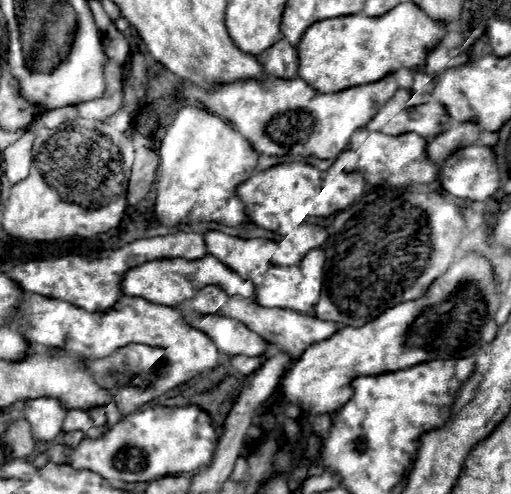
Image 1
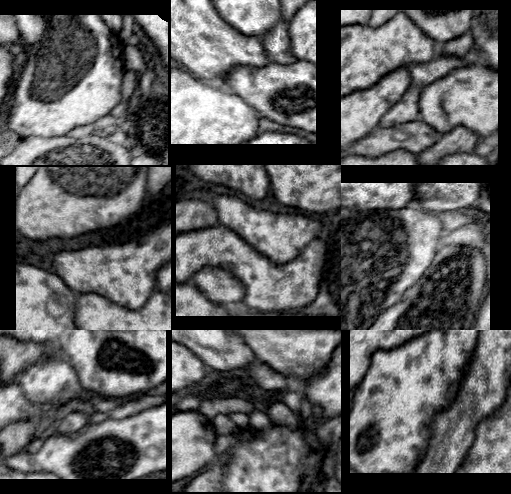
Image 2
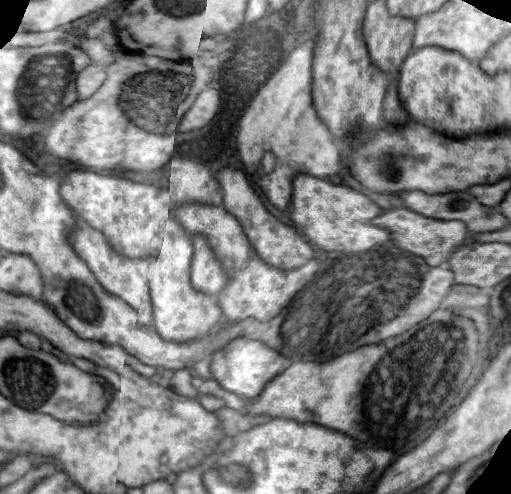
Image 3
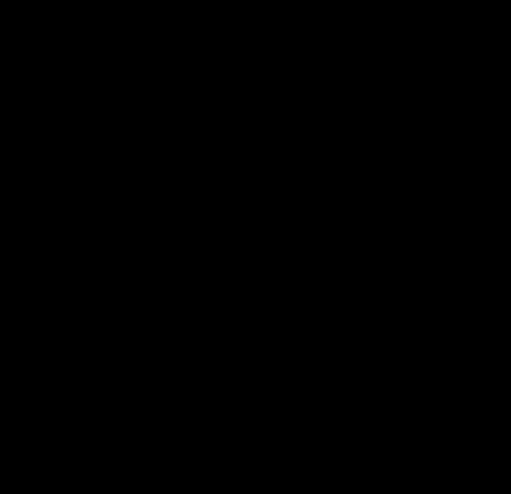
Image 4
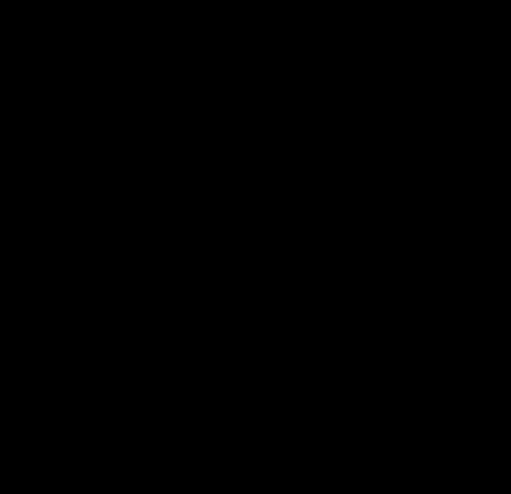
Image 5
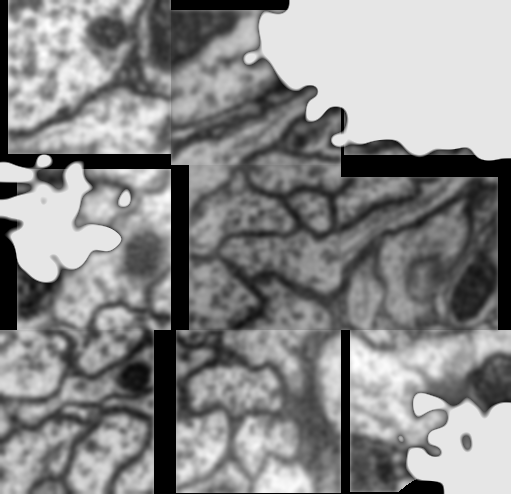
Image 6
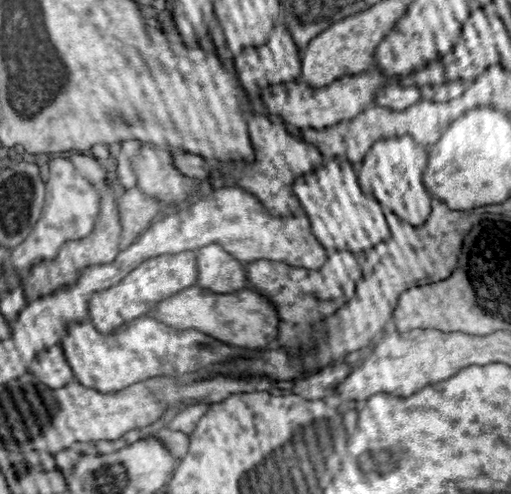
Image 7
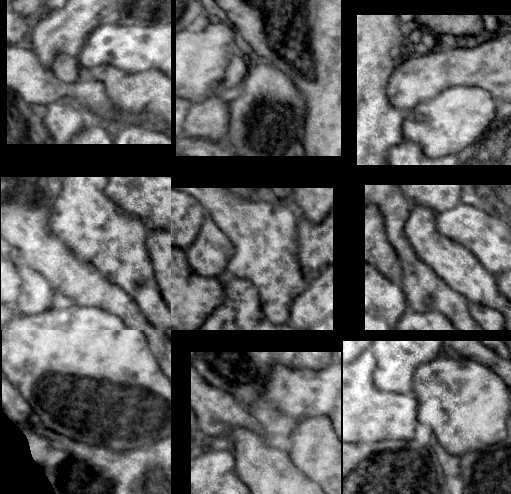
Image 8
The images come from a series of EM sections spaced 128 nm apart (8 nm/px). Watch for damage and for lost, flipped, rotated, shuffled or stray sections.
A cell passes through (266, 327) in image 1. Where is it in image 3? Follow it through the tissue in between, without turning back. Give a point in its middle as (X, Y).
(245, 370)

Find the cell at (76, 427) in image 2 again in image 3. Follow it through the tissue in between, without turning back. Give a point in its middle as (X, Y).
(28, 341)

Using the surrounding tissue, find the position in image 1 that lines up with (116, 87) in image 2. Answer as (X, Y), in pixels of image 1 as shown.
(109, 72)

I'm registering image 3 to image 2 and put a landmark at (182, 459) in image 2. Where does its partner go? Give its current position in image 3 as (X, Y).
(79, 410)

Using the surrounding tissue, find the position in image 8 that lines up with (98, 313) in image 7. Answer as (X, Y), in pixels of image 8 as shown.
(125, 134)

